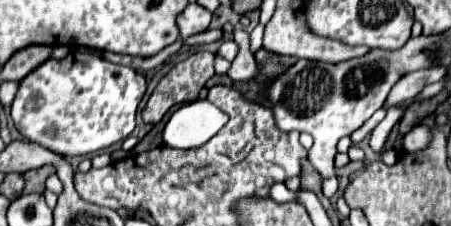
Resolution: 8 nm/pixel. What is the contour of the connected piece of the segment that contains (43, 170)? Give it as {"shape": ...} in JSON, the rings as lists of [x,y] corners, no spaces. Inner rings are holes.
{"shape":[[[44,165],[40,169],[32,169],[32,171],[24,173],[24,177],[26,177],[24,193],[44,193],[44,181],[54,173],[56,173],[56,169],[52,165]]]}

